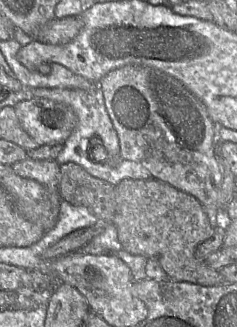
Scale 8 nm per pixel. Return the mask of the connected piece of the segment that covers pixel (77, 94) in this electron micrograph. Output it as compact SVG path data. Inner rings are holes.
M98 83L89 89L31 88L29 90L33 98L45 98L68 105L77 115L76 127L55 158L59 165L74 162L92 176L114 186L127 178L142 180L152 178L150 171L143 165L121 157L118 135L106 110L103 92Z

